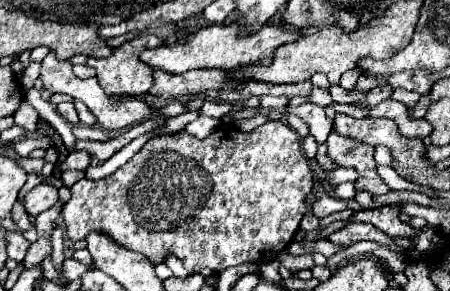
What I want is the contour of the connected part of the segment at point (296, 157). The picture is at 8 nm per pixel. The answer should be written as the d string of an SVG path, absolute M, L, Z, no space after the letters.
M266 122L266 124L262 124L260 128L256 128L252 132L240 132L234 126L220 126L208 138L204 138L204 140L200 140L196 136L190 136L188 132L182 130L178 134L166 134L166 136L158 136L158 138L148 140L140 148L140 152L136 152L122 168L118 168L114 174L110 174L104 180L98 180L98 182L88 180L88 178L78 180L70 188L72 198L64 204L62 218L64 218L64 224L66 224L70 240L82 240L82 238L86 238L86 234L98 230L98 232L104 232L110 238L114 238L118 244L122 244L122 246L126 246L126 248L130 248L134 252L144 254L146 258L150 258L152 264L162 262L166 258L166 254L172 252L172 254L176 254L184 262L184 268L190 274L196 274L202 268L210 268L214 272L222 272L224 268L238 266L242 262L270 262L270 260L278 258L278 254L282 250L286 250L286 246L290 244L290 240L294 238L294 234L296 234L296 230L300 226L302 214L306 210L304 198L312 190L312 184L314 184L312 168L310 168L308 158L306 158L306 154L302 150L300 138L298 138L296 130L292 130L290 126L286 126L282 122Z

